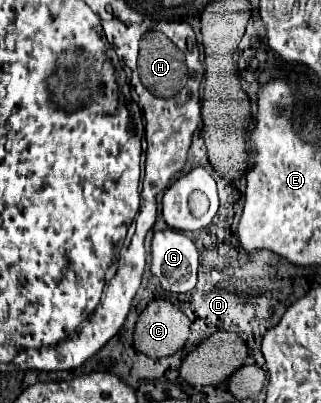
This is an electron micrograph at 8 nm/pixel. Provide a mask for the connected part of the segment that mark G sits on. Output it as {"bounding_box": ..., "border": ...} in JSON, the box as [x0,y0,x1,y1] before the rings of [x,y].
{"bounding_box":[152,229,198,293],"border":[[[176,229],[156,231],[152,239],[152,275],[158,277],[162,289],[172,293],[188,293],[196,285],[196,269],[198,269],[198,249],[184,233]]]}

